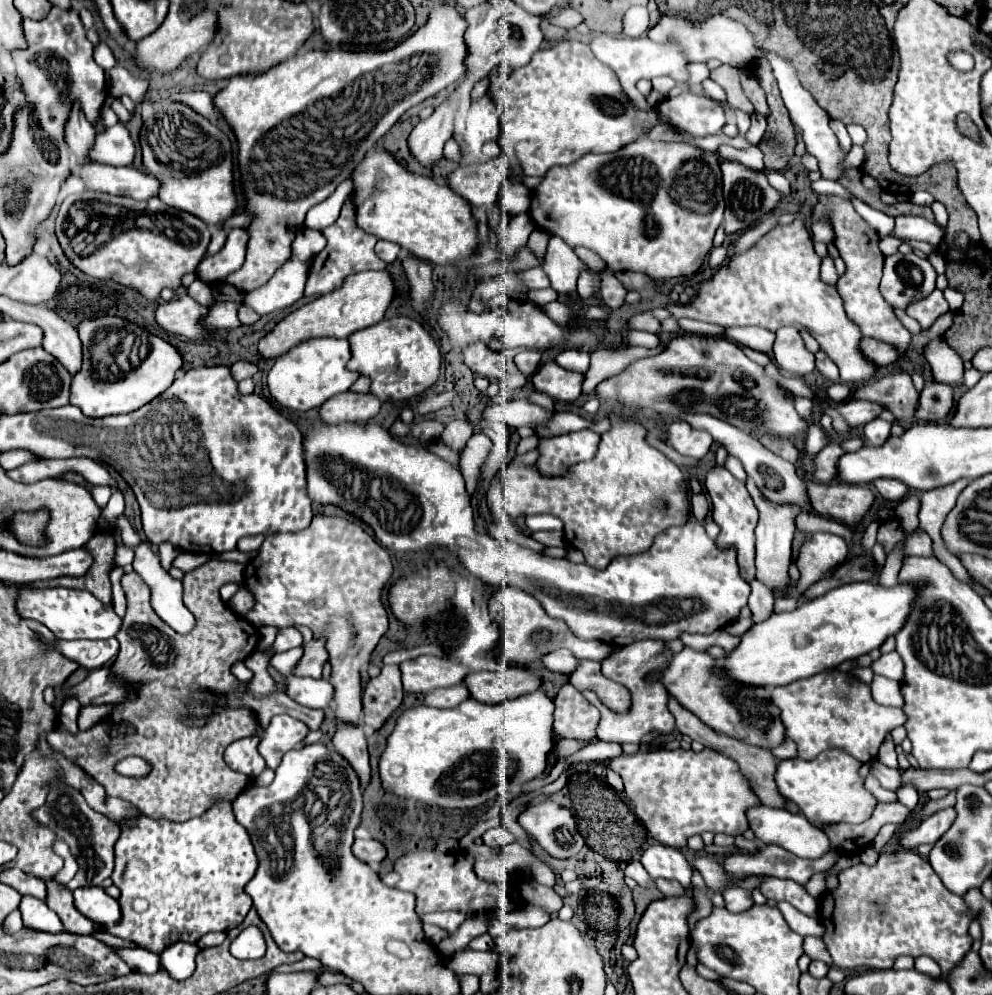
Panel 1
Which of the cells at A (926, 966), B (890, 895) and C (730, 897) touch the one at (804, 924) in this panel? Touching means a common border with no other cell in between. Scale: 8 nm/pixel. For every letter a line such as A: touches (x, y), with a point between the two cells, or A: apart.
A: apart
B: touches (821, 925)
C: apart

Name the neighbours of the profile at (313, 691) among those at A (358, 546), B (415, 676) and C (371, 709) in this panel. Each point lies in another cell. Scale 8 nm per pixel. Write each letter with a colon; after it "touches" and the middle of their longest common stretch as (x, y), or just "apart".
A: touches (333, 687)
B: apart
C: apart

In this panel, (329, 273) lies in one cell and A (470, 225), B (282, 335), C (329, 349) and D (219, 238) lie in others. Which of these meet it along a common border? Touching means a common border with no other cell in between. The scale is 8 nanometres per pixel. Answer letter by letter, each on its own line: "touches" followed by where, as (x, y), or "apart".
A: touches (355, 223)
B: touches (348, 277)
C: apart
D: apart

